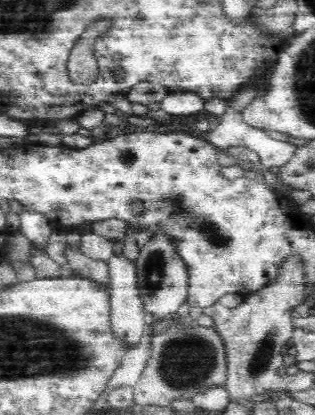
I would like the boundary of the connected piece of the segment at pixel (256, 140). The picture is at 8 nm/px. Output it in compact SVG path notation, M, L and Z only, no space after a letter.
M231 108L226 110L224 115L221 117L221 120L215 122L213 127L201 133L195 133L210 145L213 145L218 151L223 150L224 148L242 146L247 148L247 150L255 153L260 159L261 168L271 169L276 171L279 167L283 166L289 159L293 156L293 153L296 151L296 147L291 145L289 142L281 142L268 137L263 130L255 128L245 122L239 114L235 114Z

